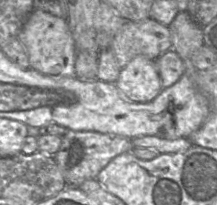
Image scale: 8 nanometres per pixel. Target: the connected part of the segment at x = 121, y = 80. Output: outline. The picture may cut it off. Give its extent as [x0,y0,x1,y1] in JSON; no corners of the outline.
[115,56,163,103]

